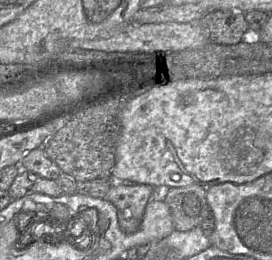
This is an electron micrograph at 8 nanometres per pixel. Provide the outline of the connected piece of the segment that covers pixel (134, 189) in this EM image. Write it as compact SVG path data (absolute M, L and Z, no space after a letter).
M113 182L105 199L117 208L119 226L125 234L139 229L154 189L148 184Z

